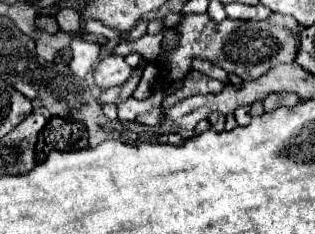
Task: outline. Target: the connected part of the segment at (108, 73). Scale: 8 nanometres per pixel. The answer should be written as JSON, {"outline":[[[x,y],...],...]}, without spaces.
{"outline":[[[109,55],[101,59],[97,69],[93,71],[93,79],[99,89],[111,89],[111,87],[121,87],[131,77],[131,73],[133,69],[125,63],[121,55]]]}

